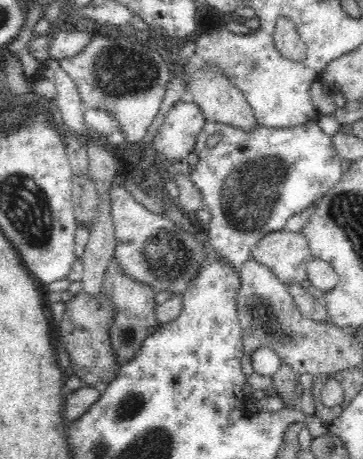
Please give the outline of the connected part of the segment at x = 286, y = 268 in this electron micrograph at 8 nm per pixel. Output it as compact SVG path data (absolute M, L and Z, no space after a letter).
M283 229L278 232L269 232L260 239L260 242L252 249L251 258L268 267L280 282L288 286L293 282L307 284L307 262L315 256L310 252L308 239L302 233Z

